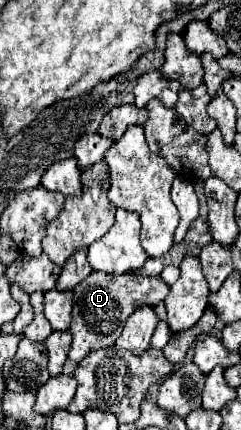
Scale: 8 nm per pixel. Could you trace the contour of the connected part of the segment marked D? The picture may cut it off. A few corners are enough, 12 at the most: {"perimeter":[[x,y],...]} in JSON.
{"perimeter":[[92,271],[74,289],[68,359],[112,347],[162,277]]}

